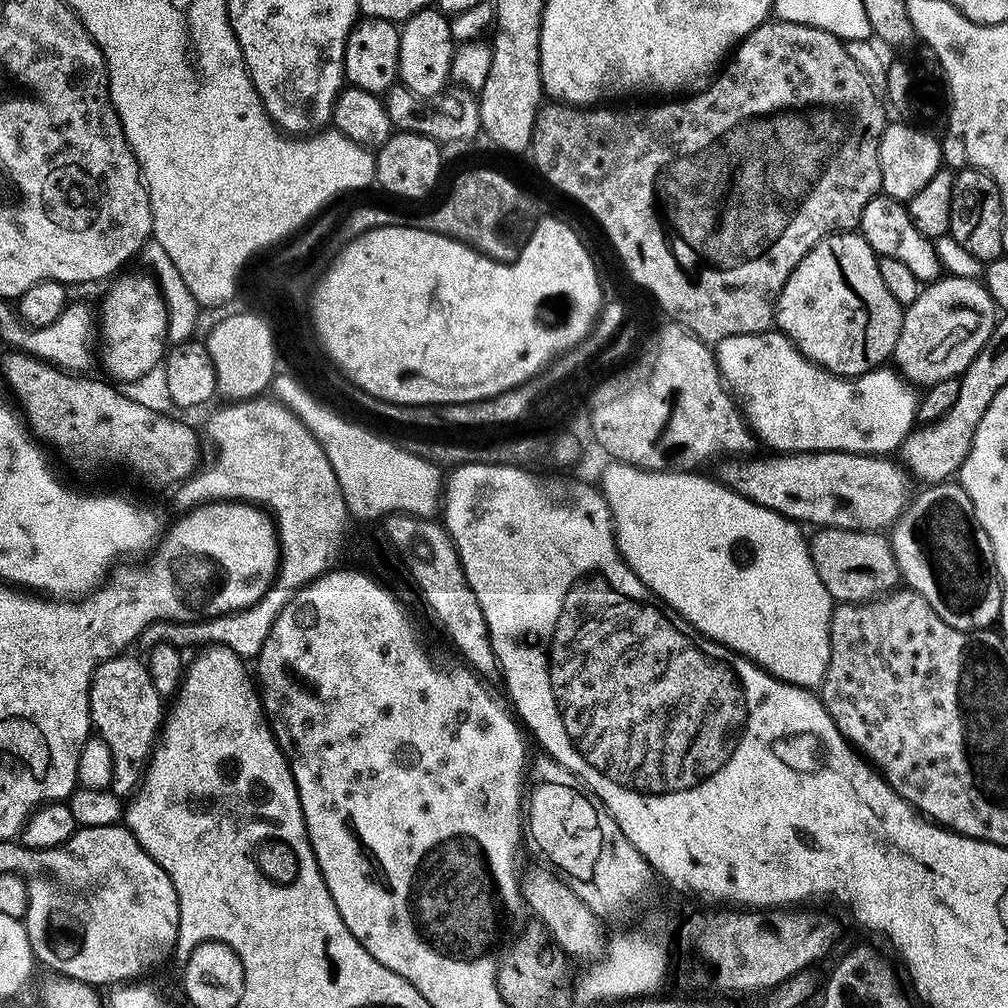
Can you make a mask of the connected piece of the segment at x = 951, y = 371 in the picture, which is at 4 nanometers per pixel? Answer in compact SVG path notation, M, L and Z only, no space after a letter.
M941 275L921 287L918 298L904 308L894 364L913 386L955 380L970 366L994 330L998 309L984 284L971 276Z

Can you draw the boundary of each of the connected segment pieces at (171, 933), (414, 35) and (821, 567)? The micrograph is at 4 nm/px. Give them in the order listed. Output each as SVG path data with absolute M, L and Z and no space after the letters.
M117 822L107 824L106 826L94 826L86 828L77 827L76 832L64 844L56 848L36 848L30 849L23 846L17 847L17 852L13 854L12 861L6 864L7 871L16 873L24 881L24 889L28 895L28 905L26 914L22 917L24 929L30 938L33 957L40 960L46 967L52 968L53 973L68 976L72 980L80 980L83 984L99 986L99 984L108 984L107 986L119 986L129 982L139 981L147 972L152 972L168 955L172 948L177 947L180 939L180 911L178 910L178 894L162 866L142 850L142 846L134 838L134 834L123 823Z
M429 6L403 21L399 30L399 83L423 101L432 102L435 101L435 96L443 97L444 87L452 80L452 59L456 56L458 47L457 41L452 39L451 19L441 12L439 7Z
M820 528L813 531L808 540L810 558L814 562L814 570L818 570L818 578L822 578L822 586L831 594L833 601L841 604L863 604L865 600L874 600L895 589L901 583L898 562L894 558L892 541L884 532L859 532L845 528Z

